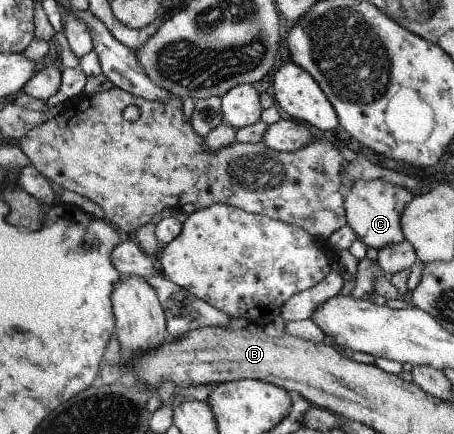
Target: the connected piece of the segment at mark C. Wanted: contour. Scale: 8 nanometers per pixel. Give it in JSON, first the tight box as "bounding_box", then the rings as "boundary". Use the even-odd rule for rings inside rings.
{"bounding_box":[343,178,413,250],"boundary":[[[378,178],[371,181],[356,181],[350,194],[343,200],[343,207],[347,223],[357,234],[357,238],[362,239],[367,247],[378,250],[382,246],[405,240],[401,229],[401,212],[412,199],[413,195],[409,189]]]}

